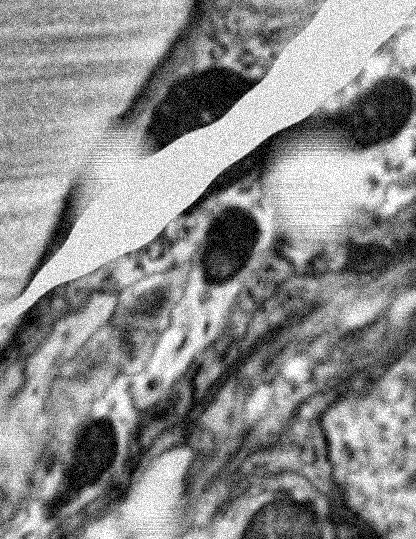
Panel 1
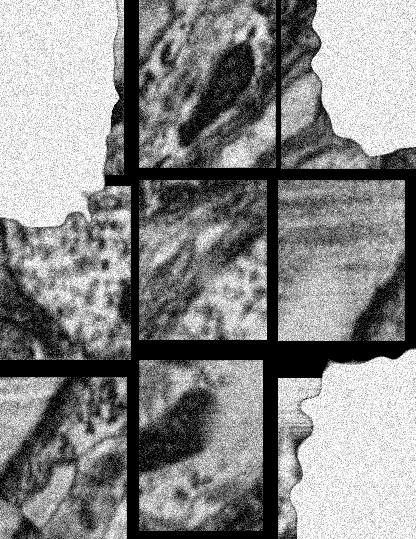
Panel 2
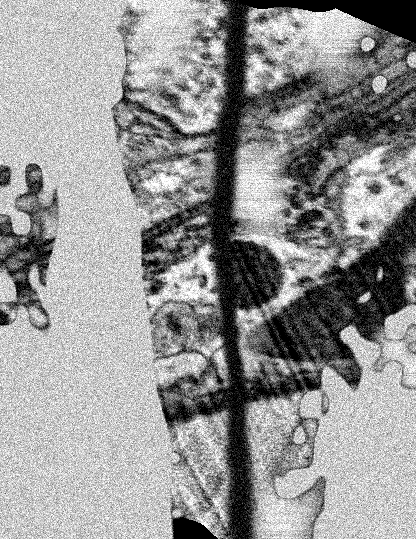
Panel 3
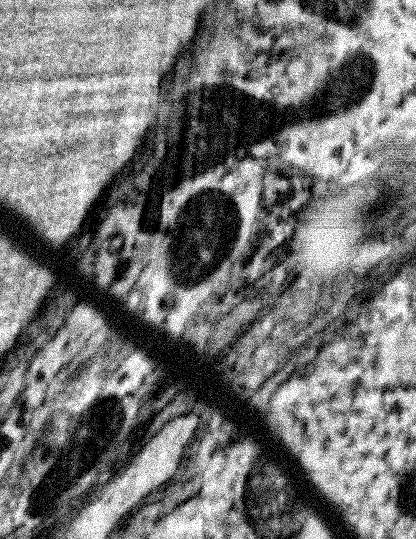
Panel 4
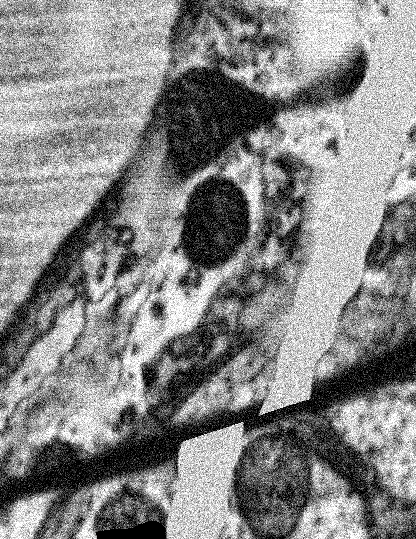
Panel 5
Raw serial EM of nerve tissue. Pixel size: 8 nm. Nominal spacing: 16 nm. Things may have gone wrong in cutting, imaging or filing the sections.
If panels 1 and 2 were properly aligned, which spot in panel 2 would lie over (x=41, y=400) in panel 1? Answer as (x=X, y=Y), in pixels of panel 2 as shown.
(x=188, y=34)

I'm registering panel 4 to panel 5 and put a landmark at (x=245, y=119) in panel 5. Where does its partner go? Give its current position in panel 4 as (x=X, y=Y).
(x=251, y=130)

